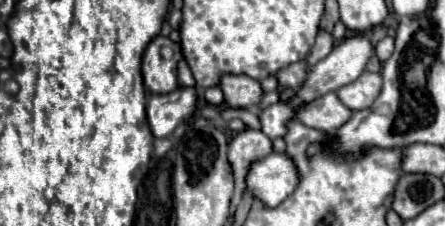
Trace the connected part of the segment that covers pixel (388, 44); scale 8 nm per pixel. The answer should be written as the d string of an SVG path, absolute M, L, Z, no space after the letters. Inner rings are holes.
M390 36L382 38L382 40L376 44L376 56L378 56L380 62L386 62L392 52L394 52L394 40L392 40Z

